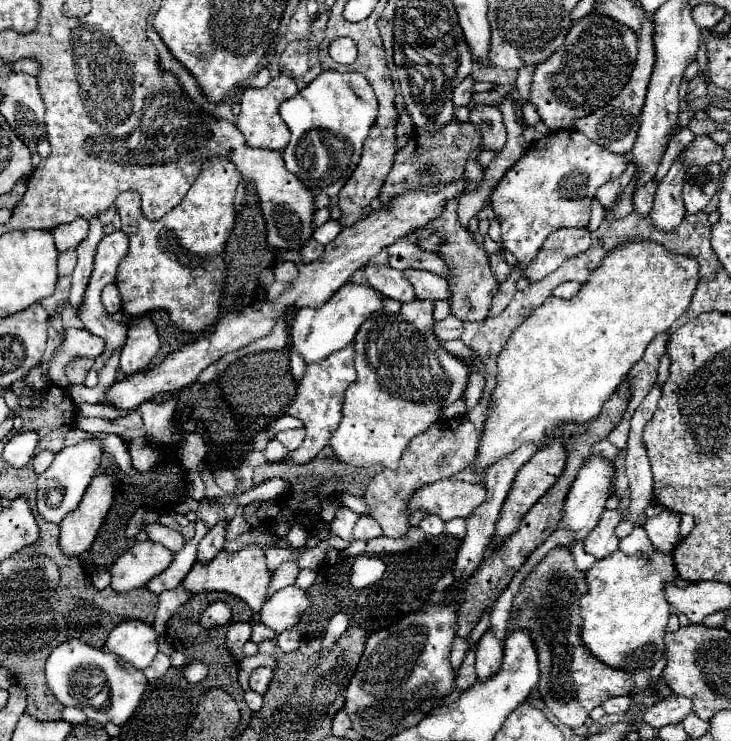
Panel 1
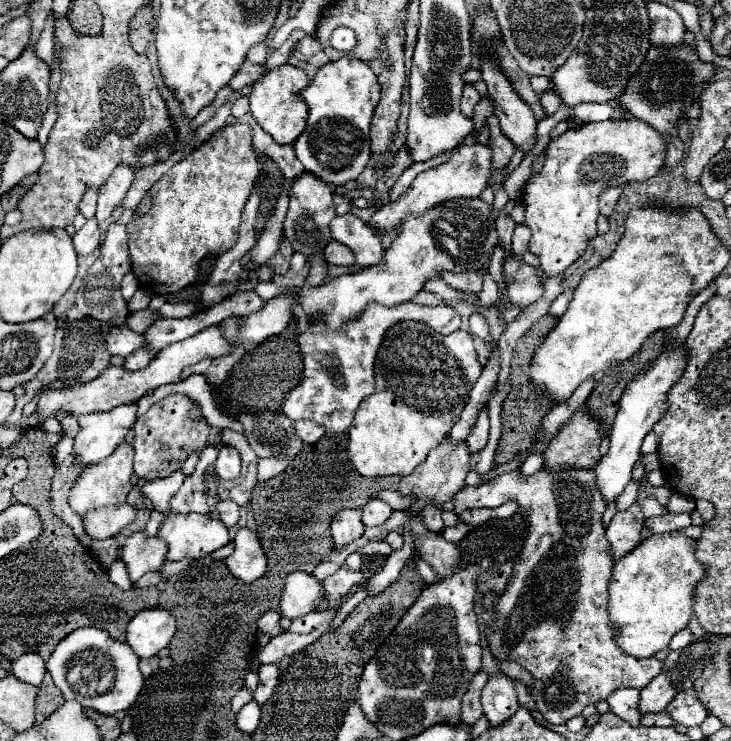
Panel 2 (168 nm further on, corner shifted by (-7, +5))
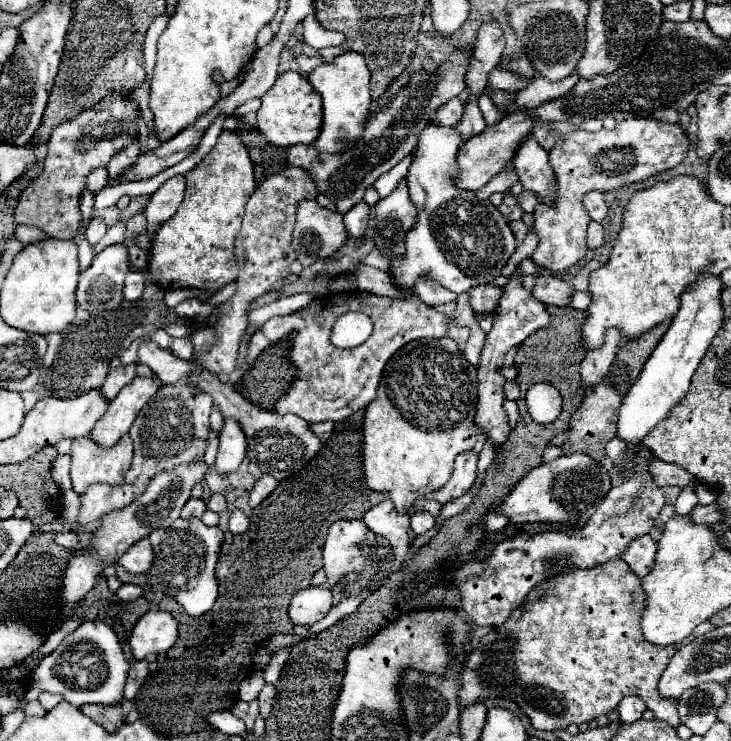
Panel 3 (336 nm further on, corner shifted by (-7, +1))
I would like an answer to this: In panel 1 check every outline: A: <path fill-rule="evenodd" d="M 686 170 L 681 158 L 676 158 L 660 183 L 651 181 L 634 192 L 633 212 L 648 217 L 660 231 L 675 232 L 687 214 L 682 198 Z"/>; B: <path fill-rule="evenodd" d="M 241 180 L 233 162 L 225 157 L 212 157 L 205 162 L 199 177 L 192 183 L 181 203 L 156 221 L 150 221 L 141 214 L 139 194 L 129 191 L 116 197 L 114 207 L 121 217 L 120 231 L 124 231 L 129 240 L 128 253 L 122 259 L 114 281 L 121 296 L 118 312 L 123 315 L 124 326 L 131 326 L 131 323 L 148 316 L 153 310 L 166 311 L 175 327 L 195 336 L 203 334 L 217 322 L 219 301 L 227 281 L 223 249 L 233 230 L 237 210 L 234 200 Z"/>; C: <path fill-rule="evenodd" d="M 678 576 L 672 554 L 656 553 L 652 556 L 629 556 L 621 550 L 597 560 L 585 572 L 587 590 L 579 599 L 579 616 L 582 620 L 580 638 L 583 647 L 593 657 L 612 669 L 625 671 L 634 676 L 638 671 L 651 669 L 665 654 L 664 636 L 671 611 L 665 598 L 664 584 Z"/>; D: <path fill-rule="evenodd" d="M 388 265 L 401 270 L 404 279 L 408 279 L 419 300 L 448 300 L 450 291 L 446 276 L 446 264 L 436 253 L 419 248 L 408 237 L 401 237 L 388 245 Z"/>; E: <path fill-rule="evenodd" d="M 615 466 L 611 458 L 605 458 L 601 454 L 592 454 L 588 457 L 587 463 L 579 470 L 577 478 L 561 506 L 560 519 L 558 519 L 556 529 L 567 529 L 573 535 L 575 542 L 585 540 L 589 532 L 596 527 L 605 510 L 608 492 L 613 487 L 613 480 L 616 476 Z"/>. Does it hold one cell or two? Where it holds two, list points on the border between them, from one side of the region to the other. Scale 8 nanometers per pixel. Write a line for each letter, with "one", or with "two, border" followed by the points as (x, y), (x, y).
A: two, border (658, 184), (654, 191), (652, 206), (648, 216)
B: one
C: one
D: two, border (401, 270), (407, 267), (424, 268), (445, 278)
E: one

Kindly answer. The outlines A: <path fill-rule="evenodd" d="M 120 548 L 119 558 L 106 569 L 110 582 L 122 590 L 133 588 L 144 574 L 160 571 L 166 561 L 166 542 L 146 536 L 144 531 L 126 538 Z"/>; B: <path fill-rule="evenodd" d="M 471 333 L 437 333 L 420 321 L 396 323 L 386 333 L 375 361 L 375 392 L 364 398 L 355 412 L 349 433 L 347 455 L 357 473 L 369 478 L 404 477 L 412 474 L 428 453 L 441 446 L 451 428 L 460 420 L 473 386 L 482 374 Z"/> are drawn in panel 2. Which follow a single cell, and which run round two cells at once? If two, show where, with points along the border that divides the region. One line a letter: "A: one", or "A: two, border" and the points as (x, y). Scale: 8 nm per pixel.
A: two, border (118, 559), (124, 564), (129, 579), (133, 583)
B: one

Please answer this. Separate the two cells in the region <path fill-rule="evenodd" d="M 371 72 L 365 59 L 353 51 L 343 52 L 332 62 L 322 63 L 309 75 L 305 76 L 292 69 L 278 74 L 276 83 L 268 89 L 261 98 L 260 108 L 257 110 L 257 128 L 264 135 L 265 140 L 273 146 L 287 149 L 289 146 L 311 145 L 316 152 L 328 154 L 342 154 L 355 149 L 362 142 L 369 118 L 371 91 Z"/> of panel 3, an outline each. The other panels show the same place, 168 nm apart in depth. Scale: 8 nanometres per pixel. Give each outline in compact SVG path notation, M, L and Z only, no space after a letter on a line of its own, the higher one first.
M353 51L343 52L332 62L322 63L306 76L314 90L321 96L321 126L312 141L316 152L342 154L355 149L362 142L369 118L371 72L365 59Z
M292 67L279 73L276 83L262 96L256 126L270 144L287 149L289 146L311 145L320 130L321 117L321 96L314 92L307 77Z

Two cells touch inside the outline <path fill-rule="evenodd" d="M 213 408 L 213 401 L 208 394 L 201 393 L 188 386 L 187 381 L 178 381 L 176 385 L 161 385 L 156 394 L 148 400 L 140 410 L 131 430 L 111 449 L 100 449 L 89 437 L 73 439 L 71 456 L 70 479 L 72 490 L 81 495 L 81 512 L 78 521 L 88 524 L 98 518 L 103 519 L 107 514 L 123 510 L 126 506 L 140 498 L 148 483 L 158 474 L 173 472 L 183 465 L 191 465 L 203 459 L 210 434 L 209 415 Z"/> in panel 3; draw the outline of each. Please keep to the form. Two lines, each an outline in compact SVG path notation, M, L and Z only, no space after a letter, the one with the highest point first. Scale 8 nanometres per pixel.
M187 381L176 385L161 385L156 394L140 410L128 435L132 439L134 455L126 472L123 486L112 487L105 484L89 486L87 493L81 495L81 512L78 521L88 524L107 514L123 510L140 498L148 483L158 474L173 472L183 465L191 465L203 459L210 434L209 415L213 401L208 394L188 386Z
M124 435L111 449L100 449L89 437L73 439L71 456L70 479L72 490L79 495L85 495L88 487L96 484L105 484L112 487L123 486L126 472L131 466L134 450L130 435Z

